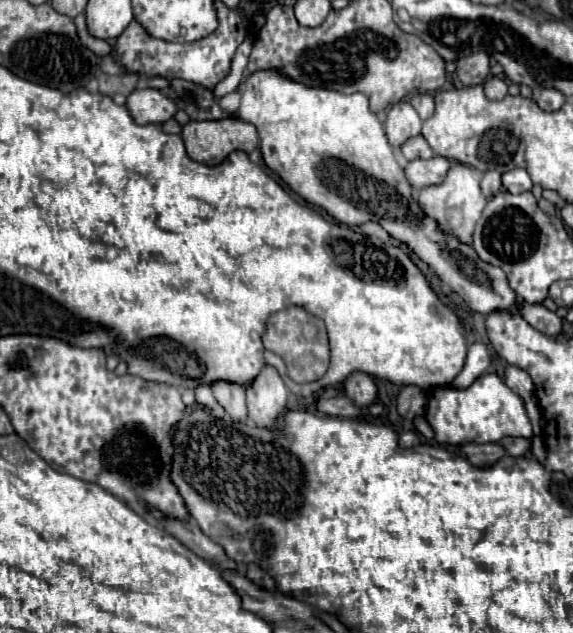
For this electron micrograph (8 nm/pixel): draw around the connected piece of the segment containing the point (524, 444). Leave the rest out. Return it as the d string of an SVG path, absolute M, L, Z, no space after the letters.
M505 437L505 439L501 439L499 443L507 449L507 453L509 455L525 455L529 449L531 449L531 437L529 439L523 439L523 437Z

